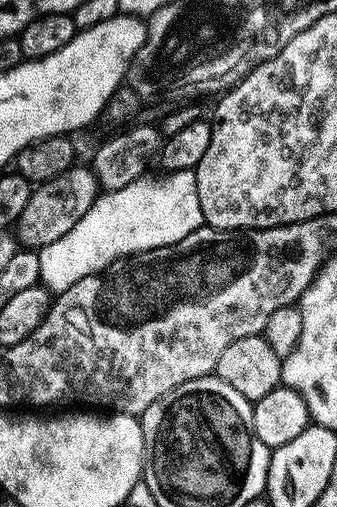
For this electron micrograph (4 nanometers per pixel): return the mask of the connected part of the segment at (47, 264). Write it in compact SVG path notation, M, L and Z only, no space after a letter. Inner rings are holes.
M195 171L173 172L167 178L169 180L153 188L143 188L143 183L137 182L97 198L82 221L82 232L92 236L100 228L100 240L76 249L78 236L71 232L58 238L58 242L50 242L50 246L39 249L40 278L44 286L59 294L79 277L93 275L94 270L102 269L122 256L173 244L201 227L204 215L198 202ZM99 216L100 224L96 221Z

